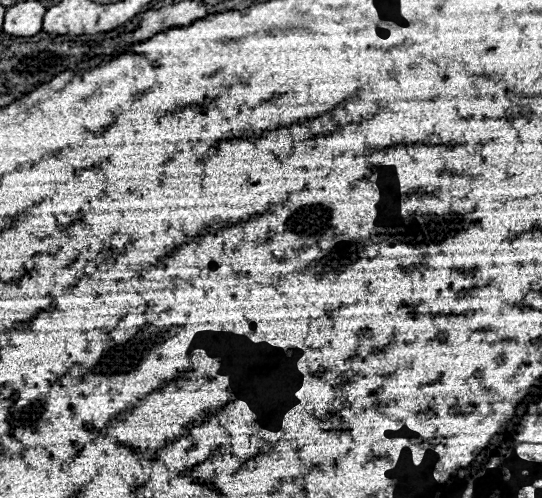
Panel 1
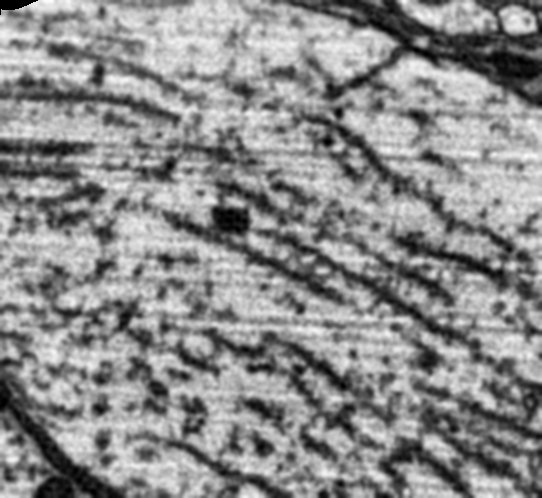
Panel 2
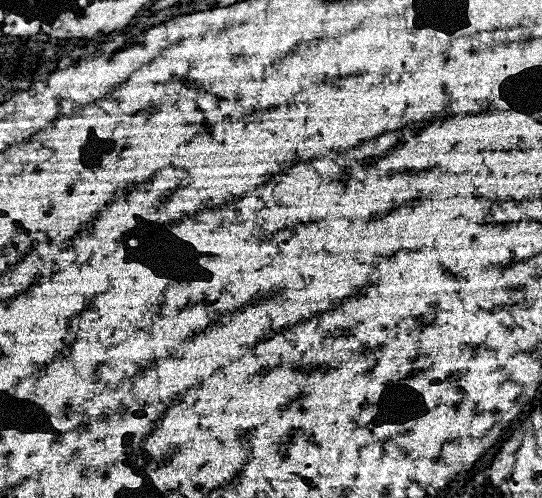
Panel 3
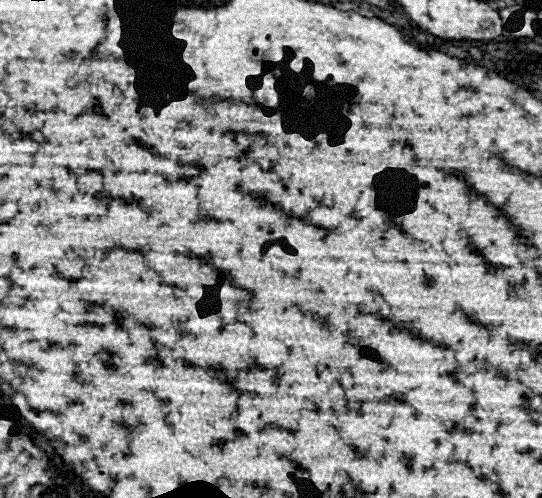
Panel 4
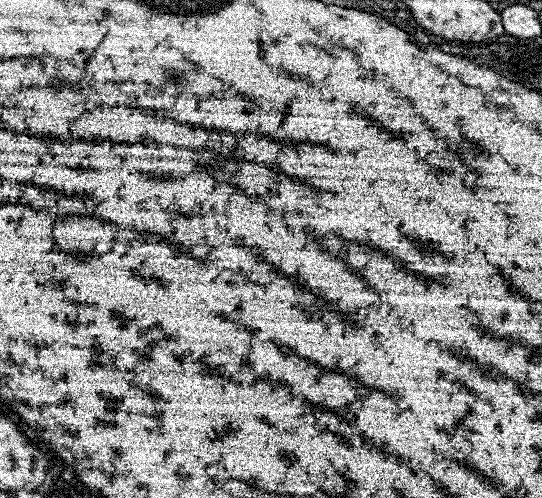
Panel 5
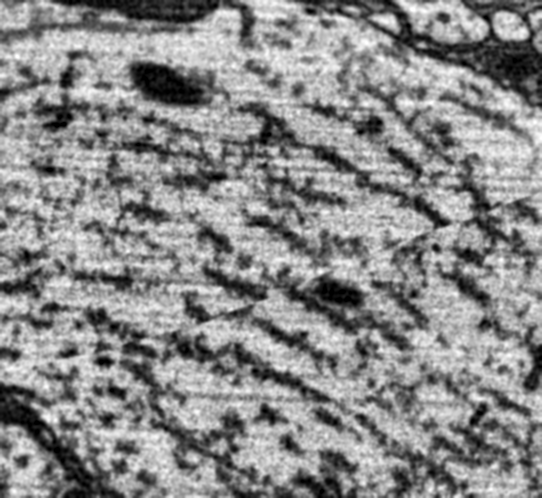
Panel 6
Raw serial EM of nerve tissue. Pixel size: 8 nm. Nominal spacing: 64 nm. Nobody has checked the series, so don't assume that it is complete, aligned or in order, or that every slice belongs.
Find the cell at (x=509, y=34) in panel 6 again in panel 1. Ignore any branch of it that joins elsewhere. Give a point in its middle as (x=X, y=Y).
(x=24, y=19)

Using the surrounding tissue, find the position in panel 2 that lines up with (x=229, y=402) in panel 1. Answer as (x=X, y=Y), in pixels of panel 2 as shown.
(x=312, y=402)

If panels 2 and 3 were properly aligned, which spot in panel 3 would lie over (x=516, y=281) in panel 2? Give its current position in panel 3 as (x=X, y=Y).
(x=25, y=281)

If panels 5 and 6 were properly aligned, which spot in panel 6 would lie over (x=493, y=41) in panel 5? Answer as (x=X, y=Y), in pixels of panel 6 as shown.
(x=479, y=45)

